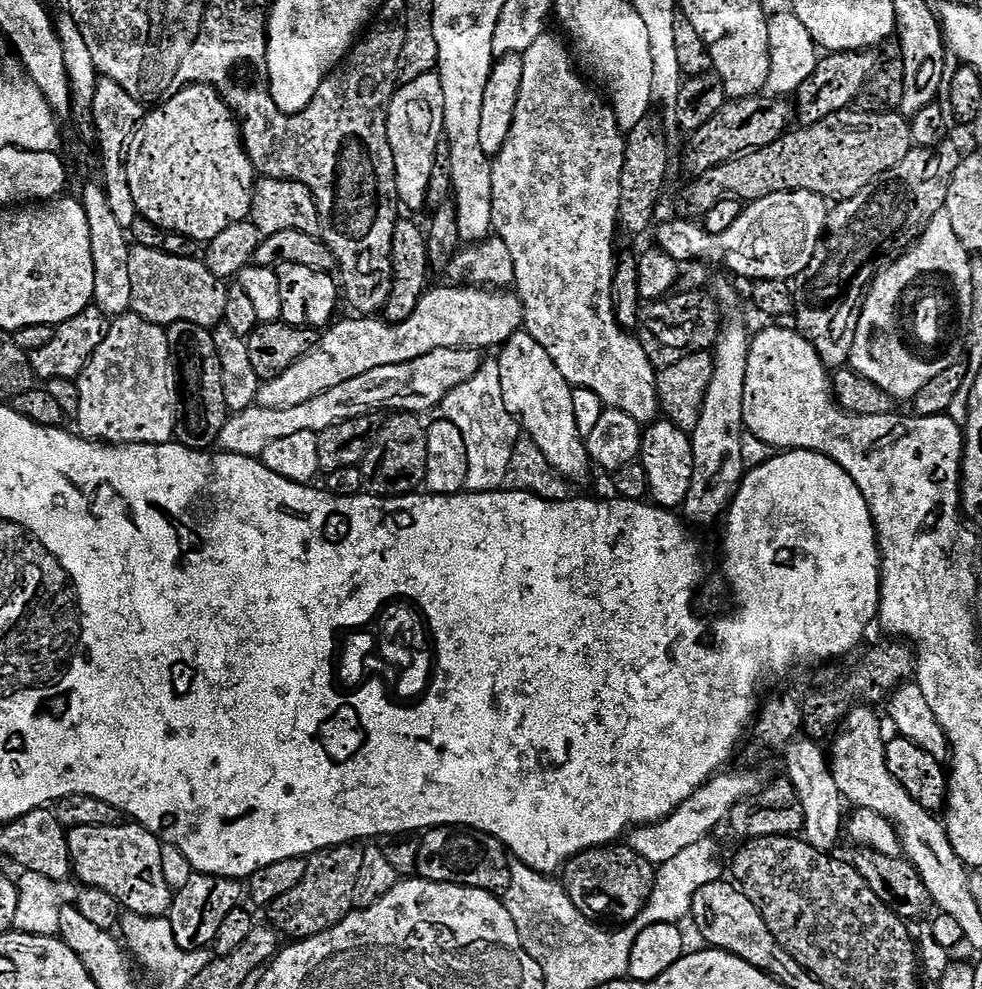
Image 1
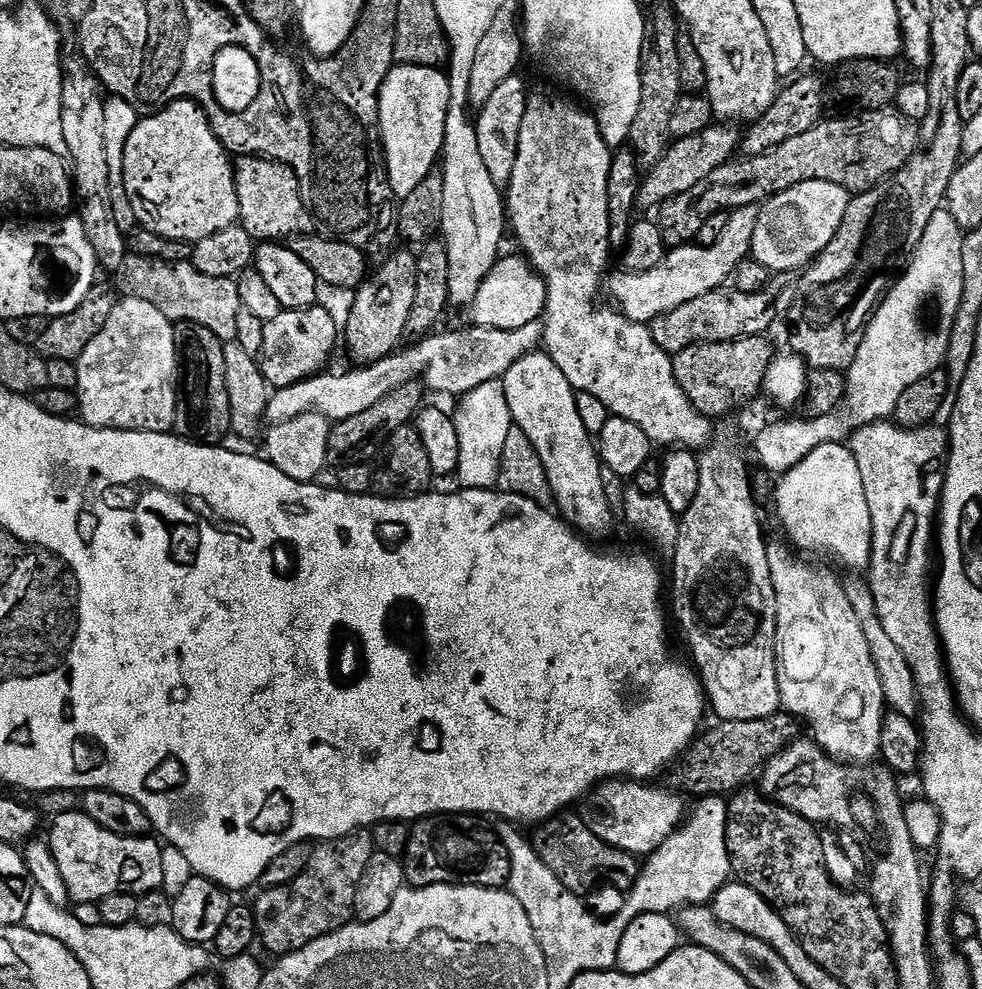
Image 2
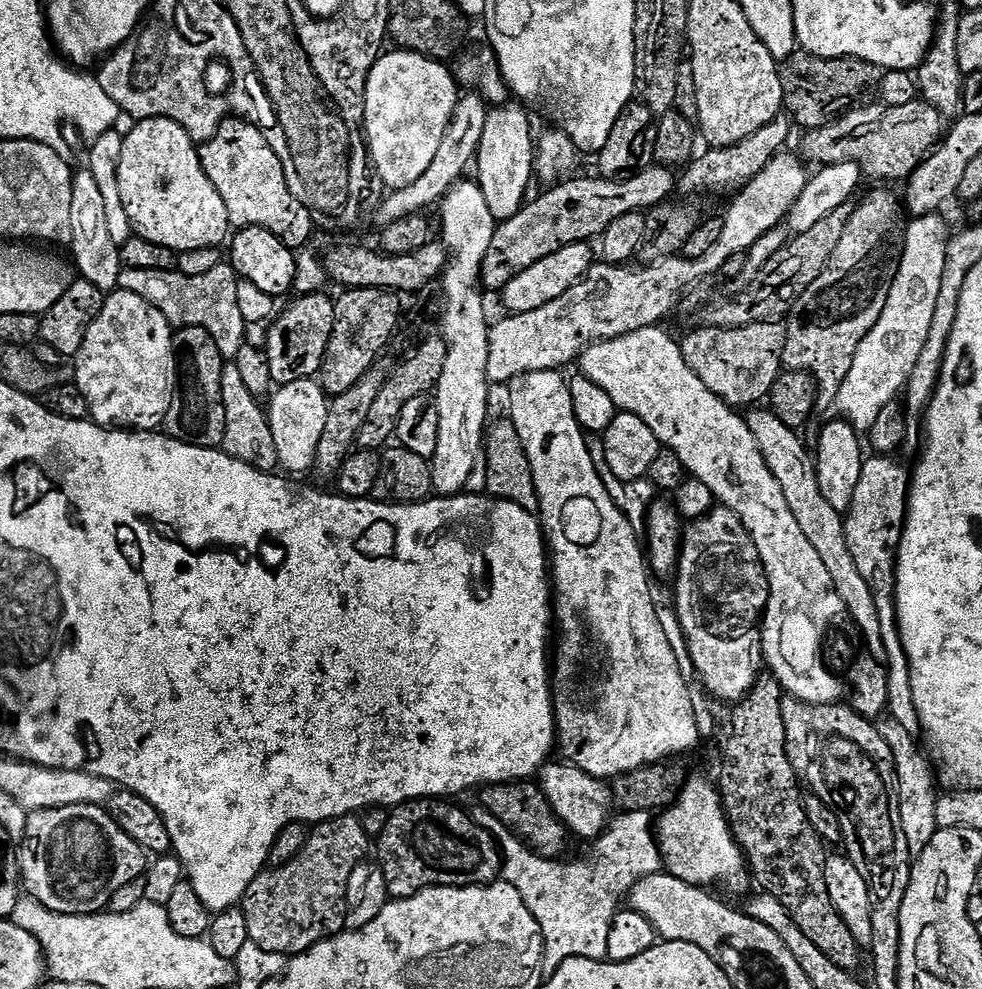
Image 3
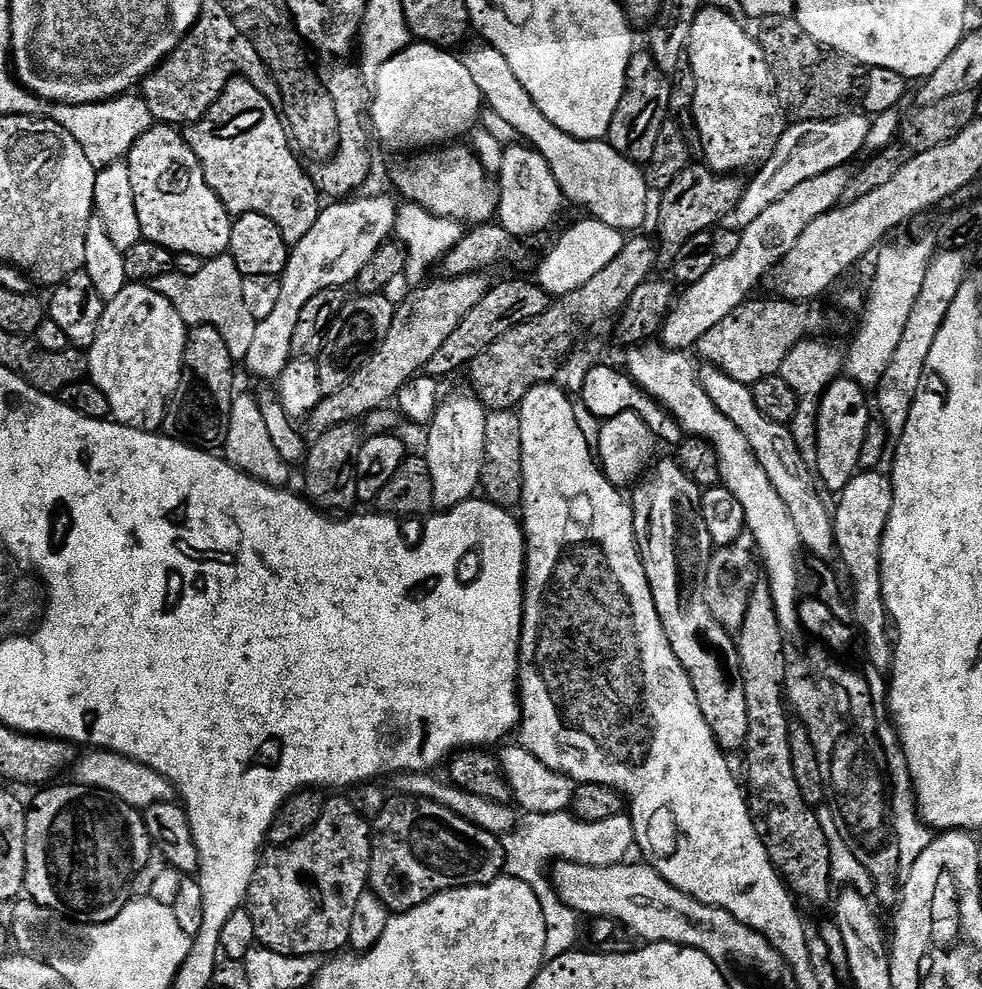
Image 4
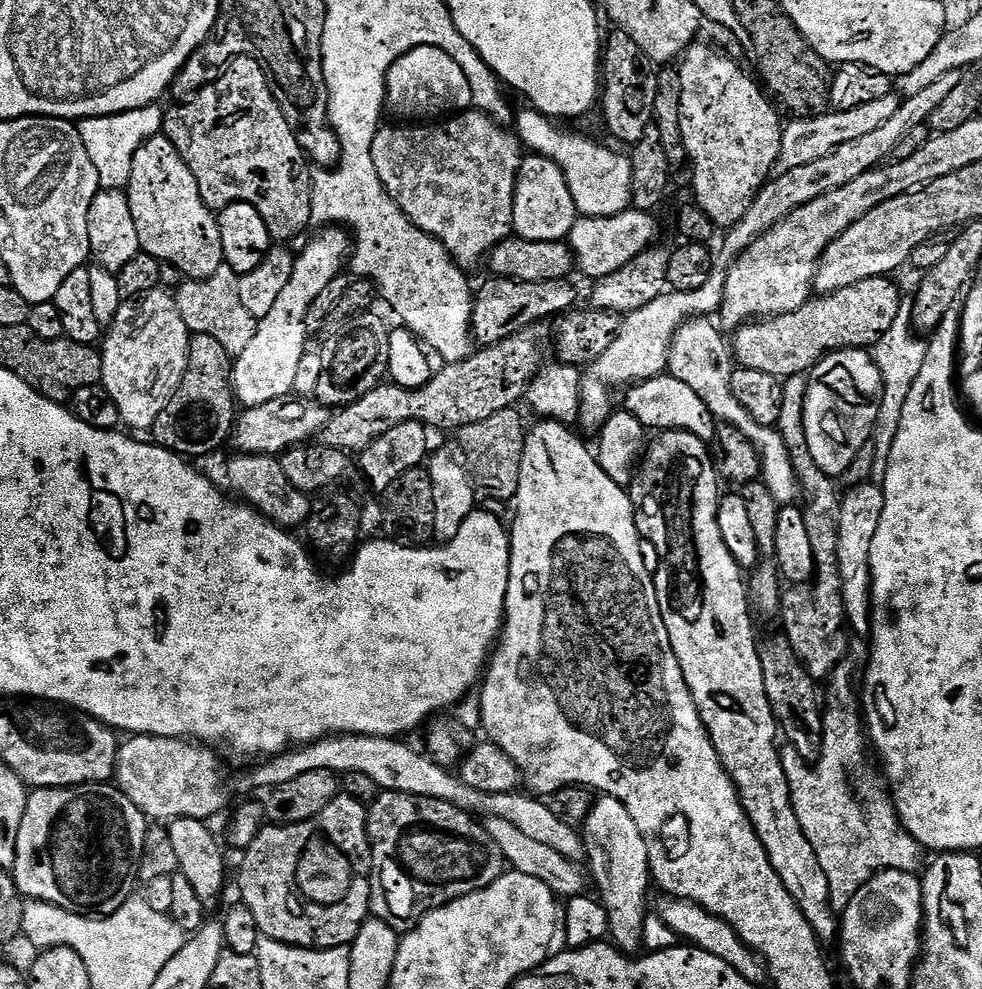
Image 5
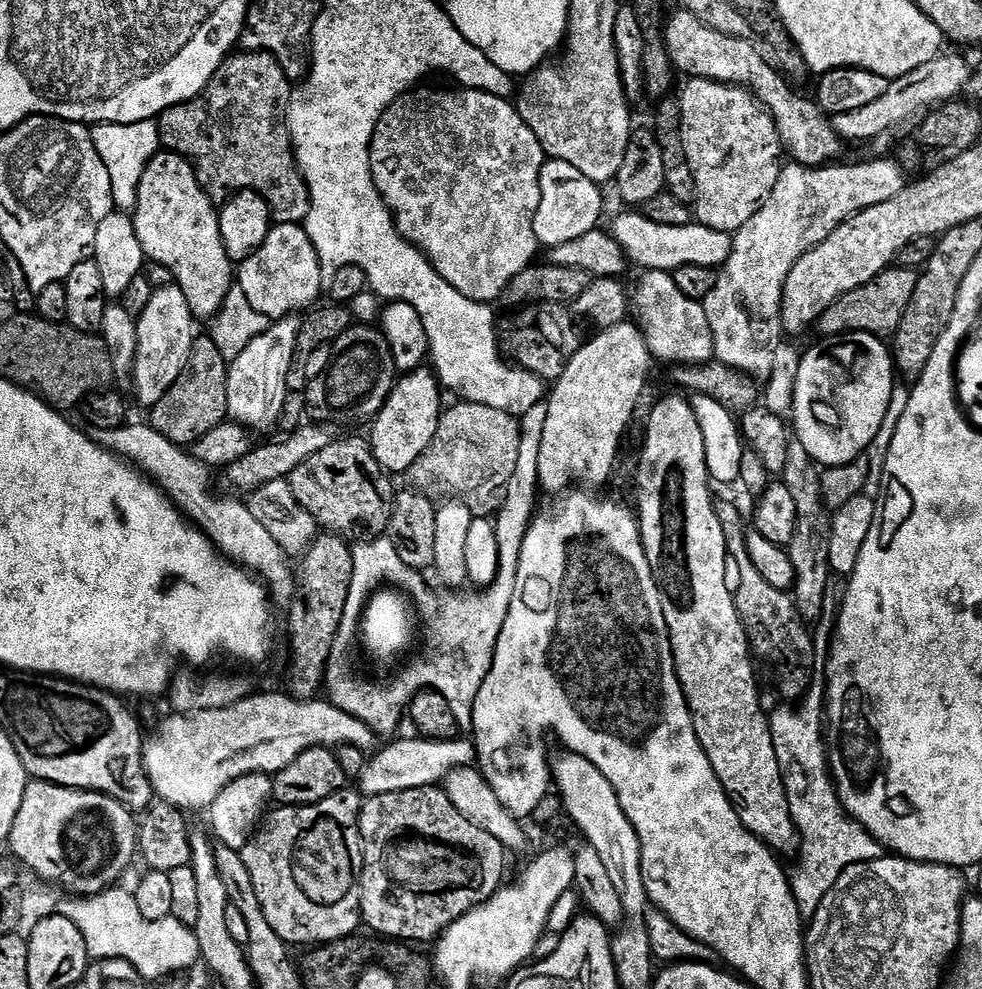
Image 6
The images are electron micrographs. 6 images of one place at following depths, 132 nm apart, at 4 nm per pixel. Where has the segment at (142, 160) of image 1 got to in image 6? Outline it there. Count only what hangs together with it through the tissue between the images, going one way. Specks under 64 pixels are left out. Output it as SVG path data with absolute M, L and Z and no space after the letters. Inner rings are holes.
M157 152L142 174L131 218L145 257L170 270L197 321L211 321L234 285L234 262L222 246L217 205L196 181L192 165L177 152Z

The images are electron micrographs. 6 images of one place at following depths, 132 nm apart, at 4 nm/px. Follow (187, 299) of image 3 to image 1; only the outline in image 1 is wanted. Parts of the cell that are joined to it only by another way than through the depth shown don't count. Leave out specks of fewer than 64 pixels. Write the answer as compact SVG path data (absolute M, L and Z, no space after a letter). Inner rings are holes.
M137 243L129 247L128 253L130 310L137 316L163 328L188 321L212 330L223 323L229 287L210 272L205 261L162 254Z

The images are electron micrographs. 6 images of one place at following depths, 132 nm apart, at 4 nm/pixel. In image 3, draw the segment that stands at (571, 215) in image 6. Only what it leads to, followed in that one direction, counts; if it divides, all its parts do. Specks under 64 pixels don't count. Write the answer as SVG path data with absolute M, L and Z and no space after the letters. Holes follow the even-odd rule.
M514 102L493 107L487 116L476 159L476 182L480 185L490 214L498 222L509 220L523 207L526 189L535 175L535 139L527 109Z

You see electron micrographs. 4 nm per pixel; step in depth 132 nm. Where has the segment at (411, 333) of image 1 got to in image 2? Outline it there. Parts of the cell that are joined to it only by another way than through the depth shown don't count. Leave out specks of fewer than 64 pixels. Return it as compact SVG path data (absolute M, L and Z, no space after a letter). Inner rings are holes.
M519 255L506 256L497 259L490 274L483 280L478 294L472 299L468 306L471 323L475 327L514 330L529 325L530 322L540 320L543 317L545 298L548 290L545 282L535 269L528 263L527 259Z

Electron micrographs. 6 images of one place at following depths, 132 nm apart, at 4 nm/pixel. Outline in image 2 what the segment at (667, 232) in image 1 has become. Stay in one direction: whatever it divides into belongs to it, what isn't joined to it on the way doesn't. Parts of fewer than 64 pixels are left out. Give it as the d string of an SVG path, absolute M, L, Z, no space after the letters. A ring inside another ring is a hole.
M802 182L780 192L760 211L754 226L751 259L766 266L772 274L793 274L807 269L826 250L826 246L830 246L834 234L838 234L849 203L850 193L832 182Z

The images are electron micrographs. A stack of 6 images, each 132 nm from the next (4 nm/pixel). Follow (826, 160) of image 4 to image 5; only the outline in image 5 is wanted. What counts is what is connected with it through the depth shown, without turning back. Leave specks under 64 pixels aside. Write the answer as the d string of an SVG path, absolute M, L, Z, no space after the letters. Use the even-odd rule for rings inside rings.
M893 94L886 98L877 98L875 102L854 106L854 110L832 110L823 116L814 116L811 120L789 119L782 128L784 137L780 143L780 157L776 159L775 171L781 173L794 170L794 166L806 166L806 162L818 162L818 158L826 158L826 154L830 154L838 146L871 134L899 110L901 103L901 97Z

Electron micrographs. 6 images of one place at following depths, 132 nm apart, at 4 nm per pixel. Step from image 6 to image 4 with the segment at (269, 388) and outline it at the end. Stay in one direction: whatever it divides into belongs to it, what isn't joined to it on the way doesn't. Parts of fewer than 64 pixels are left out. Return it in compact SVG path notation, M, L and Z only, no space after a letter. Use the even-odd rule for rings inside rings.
M391 195L365 196L359 198L344 198L339 202L332 202L329 206L321 207L318 222L310 229L310 234L302 238L288 253L288 265L284 267L279 277L280 293L278 302L273 312L264 320L259 321L255 337L251 342L250 352L246 354L243 363L248 366L260 380L279 381L281 374L286 370L288 361L293 359L292 343L294 342L294 330L298 327L298 314L302 314L302 306L327 288L344 288L351 285L359 276L359 271L366 266L375 256L375 252L384 244L389 243L390 237L396 230L396 213L398 211L397 201L391 200Z

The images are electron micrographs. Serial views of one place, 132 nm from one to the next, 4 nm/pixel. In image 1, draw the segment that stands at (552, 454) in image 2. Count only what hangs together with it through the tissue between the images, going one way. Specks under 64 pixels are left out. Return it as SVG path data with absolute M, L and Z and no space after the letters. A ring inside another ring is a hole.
M519 330L499 349L498 359L502 402L506 402L506 410L520 425L523 435L534 441L538 450L546 454L550 466L554 466L565 480L586 479L588 471L594 468L594 461L588 456L586 440L580 436L575 422L573 387L562 378L562 370L554 366L554 358L534 342L528 331Z

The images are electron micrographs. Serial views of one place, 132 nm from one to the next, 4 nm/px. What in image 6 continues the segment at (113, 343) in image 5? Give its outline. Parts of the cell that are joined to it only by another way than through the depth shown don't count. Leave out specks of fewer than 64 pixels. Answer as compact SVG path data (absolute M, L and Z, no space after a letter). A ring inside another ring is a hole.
M175 283L158 288L154 298L150 298L150 306L142 310L136 321L138 350L130 380L131 383L136 383L136 396L145 406L162 402L166 390L170 390L170 386L178 382L178 374L182 374L190 358L190 346L194 339L192 324L194 325L194 317L186 302L186 294L182 294Z

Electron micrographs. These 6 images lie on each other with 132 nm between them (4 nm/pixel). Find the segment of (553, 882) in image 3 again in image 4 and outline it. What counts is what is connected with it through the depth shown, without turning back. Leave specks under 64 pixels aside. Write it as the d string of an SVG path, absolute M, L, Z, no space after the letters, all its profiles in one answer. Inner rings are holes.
M571 811L559 812L558 814L538 814L537 816L525 815L517 823L511 832L503 837L504 863L507 875L513 876L516 880L526 882L538 894L538 902L542 902L542 918L546 918L546 950L544 951L545 961L558 958L562 954L573 951L577 947L576 939L580 936L581 917L572 908L566 907L558 898L556 889L552 887L550 869L557 862L565 860L582 866L594 868L609 868L615 864L623 864L629 859L628 851L633 851L636 842L636 835L632 829L632 817L628 814L621 814L610 817L602 822L584 822L577 820Z

